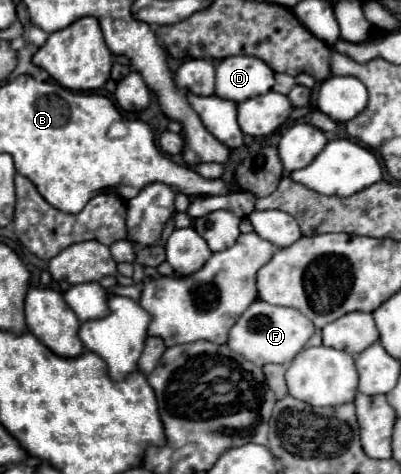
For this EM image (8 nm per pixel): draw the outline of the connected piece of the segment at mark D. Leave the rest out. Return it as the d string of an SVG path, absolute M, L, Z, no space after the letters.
M233 55L219 63L215 93L221 99L241 103L263 95L275 85L273 71L257 57Z

